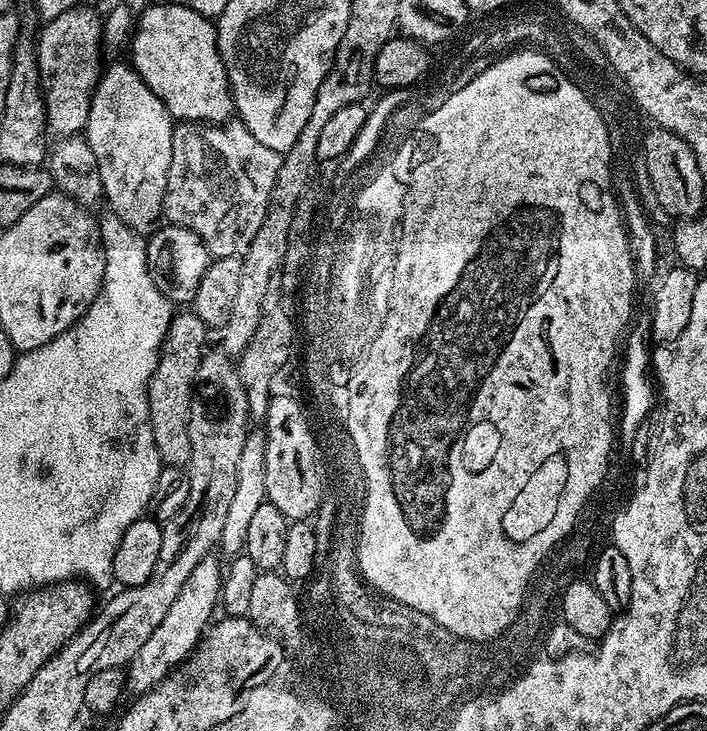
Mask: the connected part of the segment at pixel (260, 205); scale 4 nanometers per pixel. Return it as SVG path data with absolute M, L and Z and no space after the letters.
M180 122L172 129L172 157L170 158L170 174L166 182L166 194L164 195L163 215L168 224L177 224L180 228L190 230L204 239L204 244L213 257L243 256L250 246L254 234L258 234L258 226L262 226L262 218L266 218L266 206L270 202L270 192L274 190L274 178L278 178L278 166L281 153L270 150L270 146L262 146L254 134L245 124L239 122L225 122L222 124L205 124L203 122Z

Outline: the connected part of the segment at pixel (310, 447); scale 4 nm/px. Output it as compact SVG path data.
M273 395L262 419L266 438L266 490L267 503L278 506L289 522L308 520L317 511L326 493L326 480L318 459L317 437L313 433L310 416L292 396Z

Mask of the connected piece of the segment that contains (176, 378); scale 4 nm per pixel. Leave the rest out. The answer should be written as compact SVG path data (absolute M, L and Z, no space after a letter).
M180 310L175 313L168 327L168 337L160 350L154 374L148 383L148 417L154 434L154 446L160 455L161 465L169 468L184 468L190 462L190 402L192 389L197 381L196 371L204 357L209 329L204 327L195 312Z

